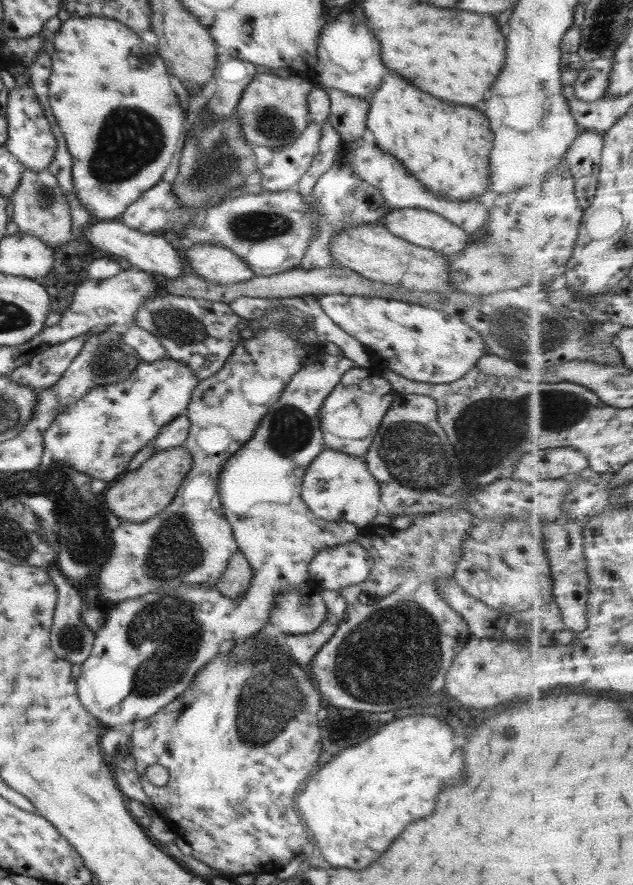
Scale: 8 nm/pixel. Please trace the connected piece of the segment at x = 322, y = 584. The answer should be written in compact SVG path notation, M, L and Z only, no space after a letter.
M354 540L324 548L310 561L310 583L318 591L338 591L342 587L364 582L373 568L370 553Z

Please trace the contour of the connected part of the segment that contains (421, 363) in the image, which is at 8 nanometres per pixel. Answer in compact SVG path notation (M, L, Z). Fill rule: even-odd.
M326 294L318 297L322 310L344 332L380 358L386 370L415 382L449 384L460 380L487 353L478 331L460 317L445 312L371 296Z

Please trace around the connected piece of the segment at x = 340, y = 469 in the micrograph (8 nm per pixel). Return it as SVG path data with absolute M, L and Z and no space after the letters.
M328 447L308 466L303 477L301 497L317 518L336 523L345 521L356 529L370 526L377 512L382 510L379 484L370 474L366 462Z

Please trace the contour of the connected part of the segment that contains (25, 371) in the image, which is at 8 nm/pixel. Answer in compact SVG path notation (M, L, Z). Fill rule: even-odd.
M86 332L78 338L52 345L36 353L26 364L14 369L8 379L35 391L56 385L62 378L62 373L80 353L84 339L90 334L91 332Z

